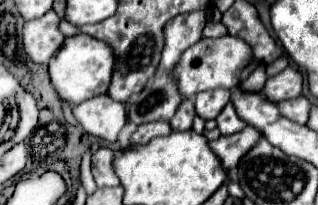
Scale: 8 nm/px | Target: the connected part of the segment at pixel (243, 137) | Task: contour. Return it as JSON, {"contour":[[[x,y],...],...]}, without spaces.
{"contour":[[[246,126],[244,130],[232,134],[232,136],[220,136],[214,142],[210,142],[212,152],[218,156],[218,160],[224,164],[226,170],[232,170],[238,166],[240,158],[262,138],[262,134],[252,128]]]}

